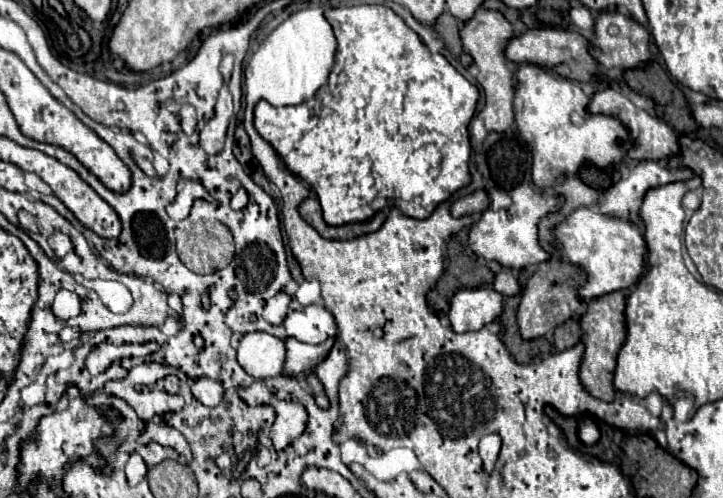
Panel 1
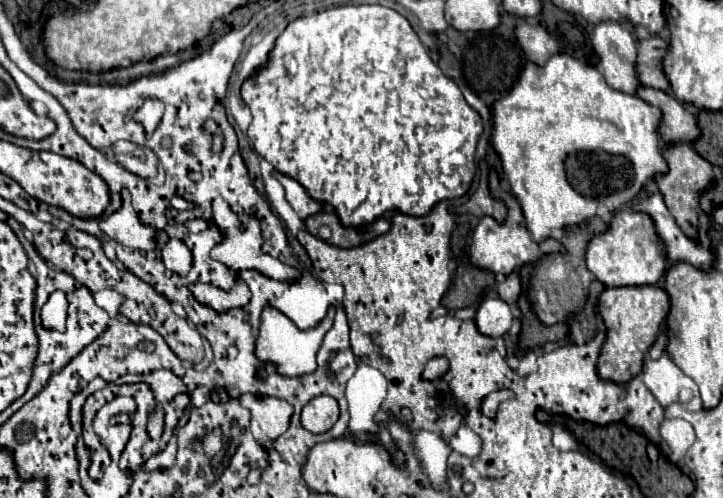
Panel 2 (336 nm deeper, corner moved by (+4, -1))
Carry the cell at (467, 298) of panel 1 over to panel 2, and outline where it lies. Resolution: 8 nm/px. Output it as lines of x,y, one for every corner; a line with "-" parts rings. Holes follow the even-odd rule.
488,297
476,309
474,321
482,335
504,337
504,333
510,331
512,313
510,313
510,307
500,297

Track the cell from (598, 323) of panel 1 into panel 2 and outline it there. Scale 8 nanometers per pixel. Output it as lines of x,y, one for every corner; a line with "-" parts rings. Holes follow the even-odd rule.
652,285
604,289
598,299
598,309
606,325
606,341
598,357
598,375
604,381
612,381
618,385
628,383
642,371
644,353
654,343
660,321
664,321
670,311
668,293

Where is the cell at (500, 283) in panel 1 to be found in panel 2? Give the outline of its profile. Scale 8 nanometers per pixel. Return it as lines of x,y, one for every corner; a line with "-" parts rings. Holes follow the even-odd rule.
510,273
504,279
504,283
498,285
498,297
504,299
508,305
512,305
512,303
516,303
518,295
520,295
520,279
516,273

